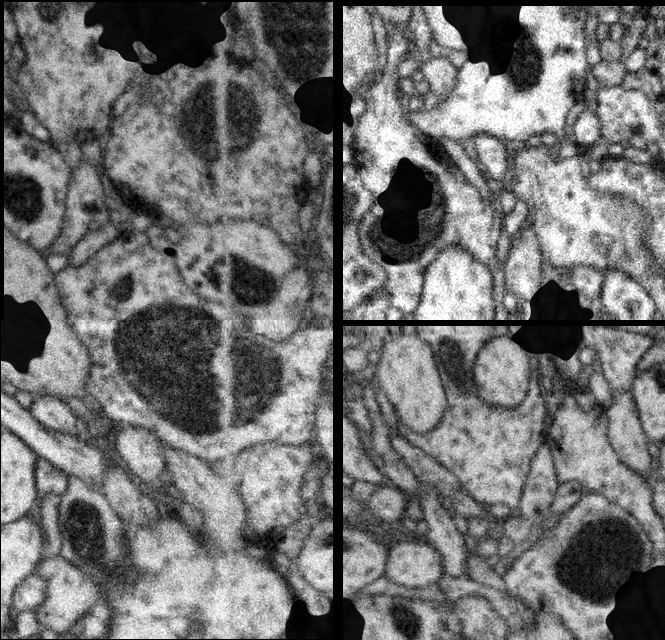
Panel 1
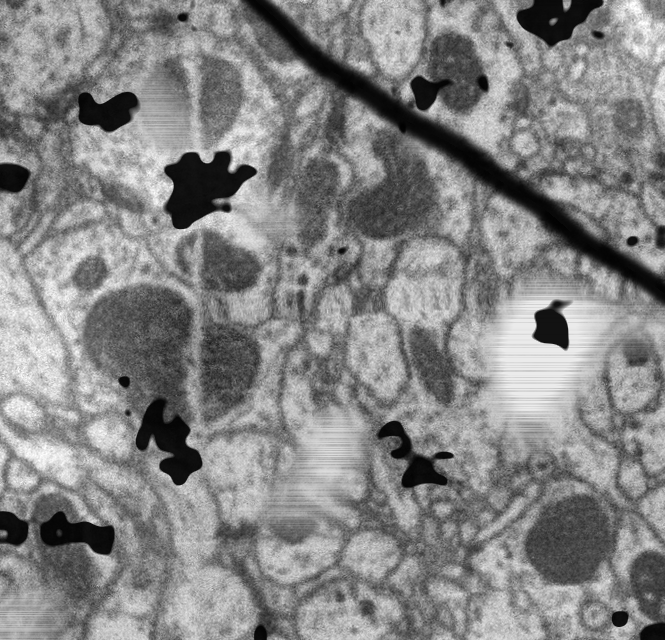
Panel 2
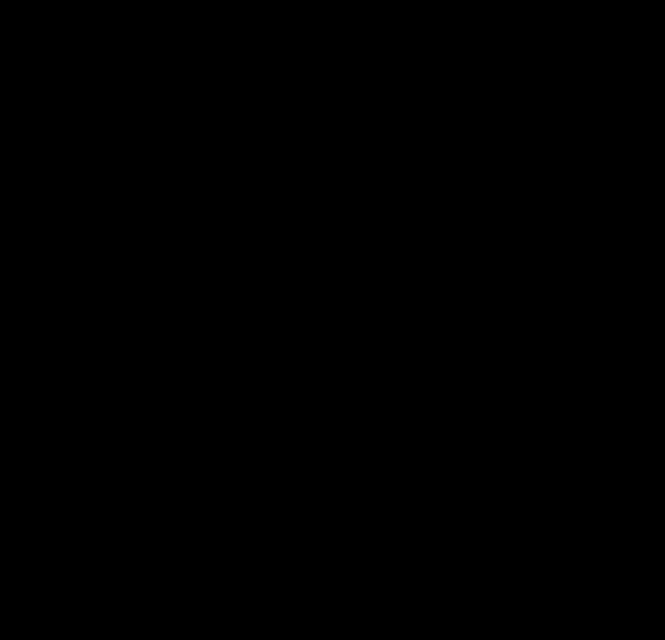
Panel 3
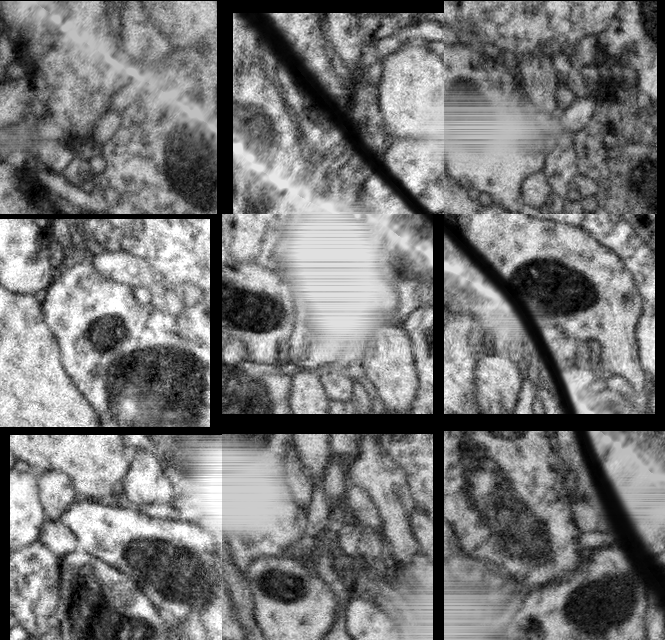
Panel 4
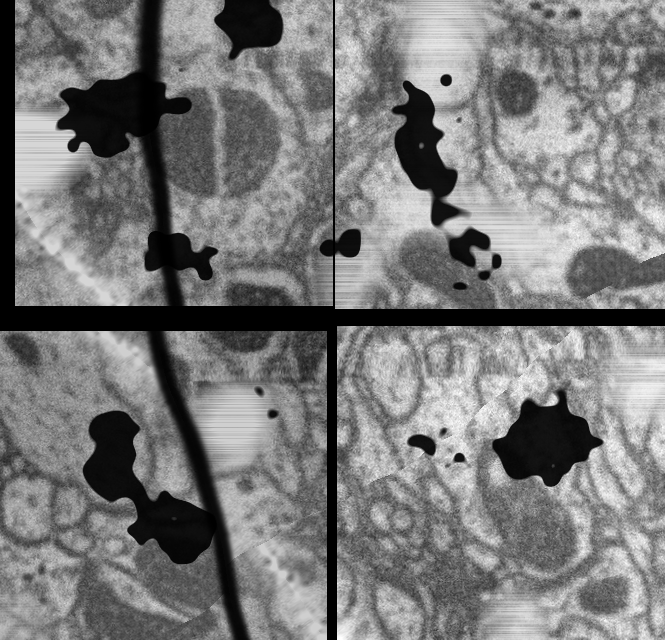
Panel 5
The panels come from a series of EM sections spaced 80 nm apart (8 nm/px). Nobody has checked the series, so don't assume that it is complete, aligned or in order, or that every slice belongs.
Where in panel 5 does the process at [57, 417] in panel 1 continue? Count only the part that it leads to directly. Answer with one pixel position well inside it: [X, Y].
[69, 505]

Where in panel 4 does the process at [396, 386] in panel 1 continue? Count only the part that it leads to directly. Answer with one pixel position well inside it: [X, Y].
[390, 361]

